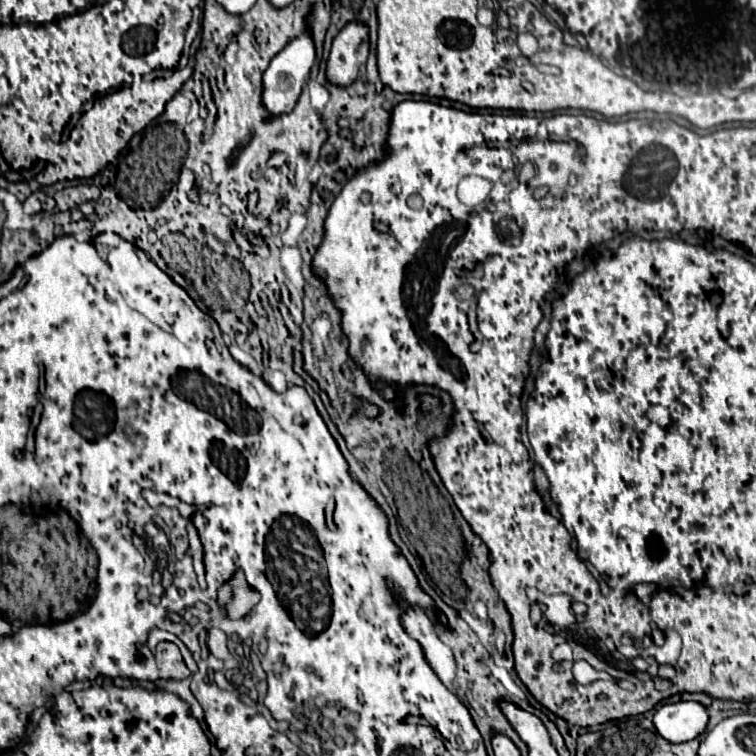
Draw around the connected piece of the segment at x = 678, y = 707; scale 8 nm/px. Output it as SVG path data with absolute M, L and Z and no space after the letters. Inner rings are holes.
M697 701L665 703L655 711L653 725L657 733L671 743L685 743L699 737L707 727L707 711Z

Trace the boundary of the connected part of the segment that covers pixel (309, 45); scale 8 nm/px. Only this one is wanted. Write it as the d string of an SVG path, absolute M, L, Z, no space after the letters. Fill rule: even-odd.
M303 33L297 39L293 39L291 43L287 43L287 47L281 49L271 59L267 71L263 73L263 95L261 95L261 101L263 101L265 109L269 111L269 119L293 111L293 107L301 95L301 87L309 79L309 71L311 71L313 63L315 63L315 45L313 45L313 39L309 33Z

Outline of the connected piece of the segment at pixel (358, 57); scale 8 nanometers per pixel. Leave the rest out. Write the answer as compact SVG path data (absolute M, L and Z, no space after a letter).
M361 23L345 25L333 39L327 59L327 81L337 87L351 85L369 55L369 29Z

